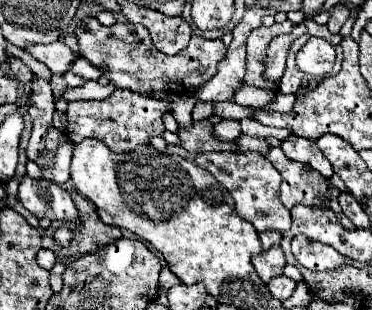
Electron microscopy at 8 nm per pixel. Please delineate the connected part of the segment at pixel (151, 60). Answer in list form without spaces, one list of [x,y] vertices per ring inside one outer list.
[[[87,17],[75,33],[79,41],[79,55],[101,69],[115,87],[123,87],[135,93],[165,91],[195,95],[195,91],[217,73],[219,61],[223,61],[223,55],[227,55],[221,39],[207,41],[199,35],[191,35],[189,47],[179,55],[163,55],[153,47],[149,31],[135,23],[115,23],[111,27],[103,27],[97,19]]]

